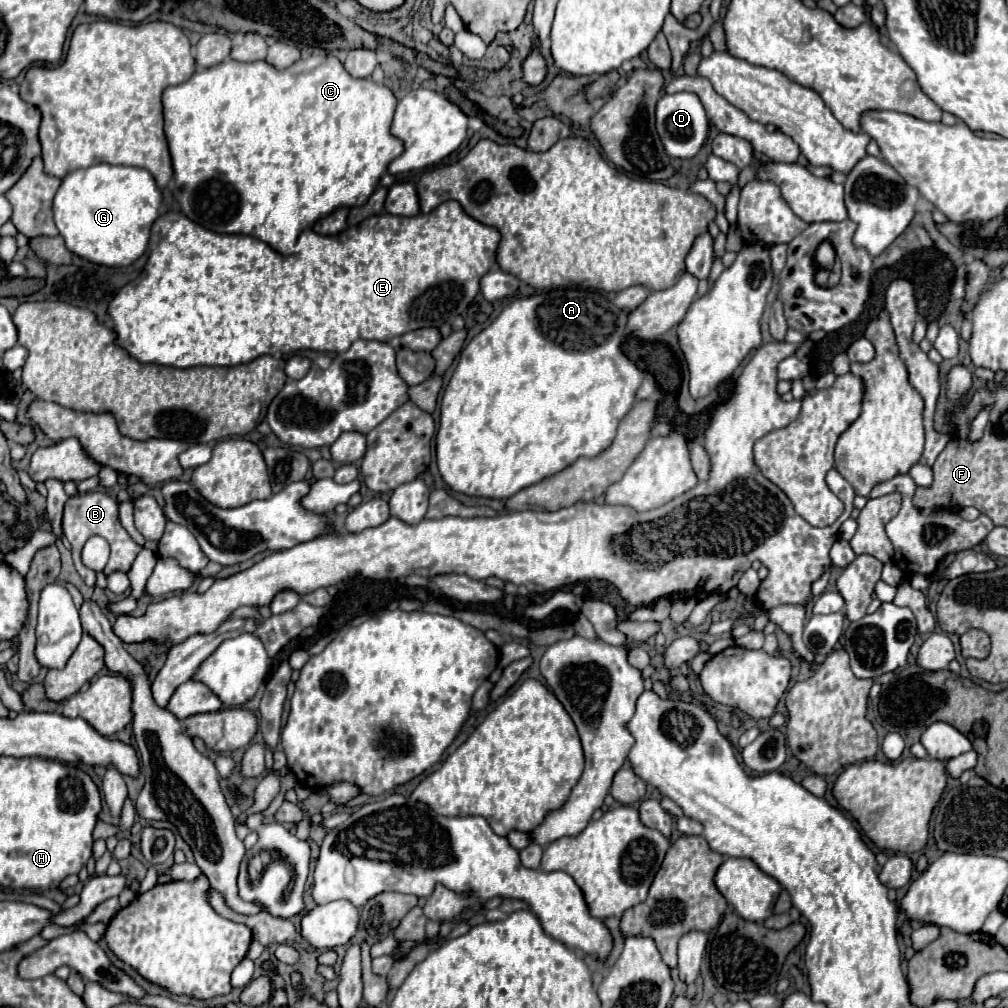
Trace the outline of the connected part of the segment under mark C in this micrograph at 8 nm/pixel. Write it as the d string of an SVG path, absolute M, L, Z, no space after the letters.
M310 55L308 59L300 59L288 69L276 69L266 61L254 61L254 63L240 63L234 59L226 59L224 63L210 67L208 71L196 71L188 81L168 87L162 95L164 103L164 131L168 137L170 153L172 153L172 163L174 163L174 181L176 181L176 199L182 207L182 213L200 223L202 227L214 231L214 233L242 233L256 237L264 243L268 243L274 251L282 255L292 255L296 253L296 241L298 235L312 227L318 217L322 219L324 215L330 215L338 207L360 207L368 201L372 191L376 189L380 177L386 173L388 165L404 151L404 143L390 133L390 123L394 109L398 105L398 99L394 93L382 85L374 83L370 77L356 79L352 77L344 65L332 55Z

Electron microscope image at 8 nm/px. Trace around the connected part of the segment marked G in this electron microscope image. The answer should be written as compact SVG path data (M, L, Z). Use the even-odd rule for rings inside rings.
M98 163L62 179L54 197L54 221L72 253L98 265L122 267L146 251L160 205L162 193L148 169Z

